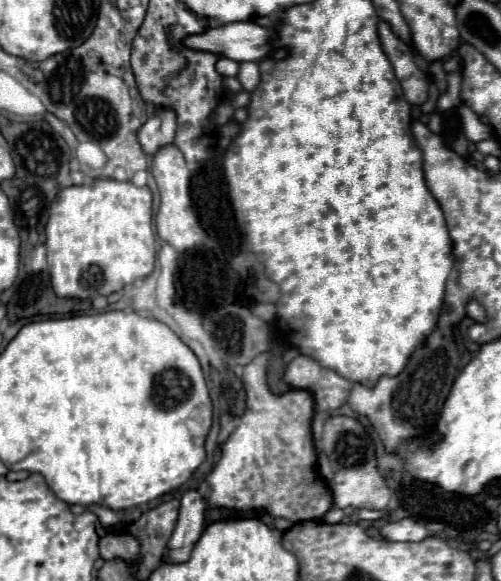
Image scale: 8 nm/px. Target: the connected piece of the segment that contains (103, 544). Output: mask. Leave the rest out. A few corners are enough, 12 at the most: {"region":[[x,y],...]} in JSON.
{"region":[[108,533],[98,541],[102,559],[138,561],[132,535]]}

